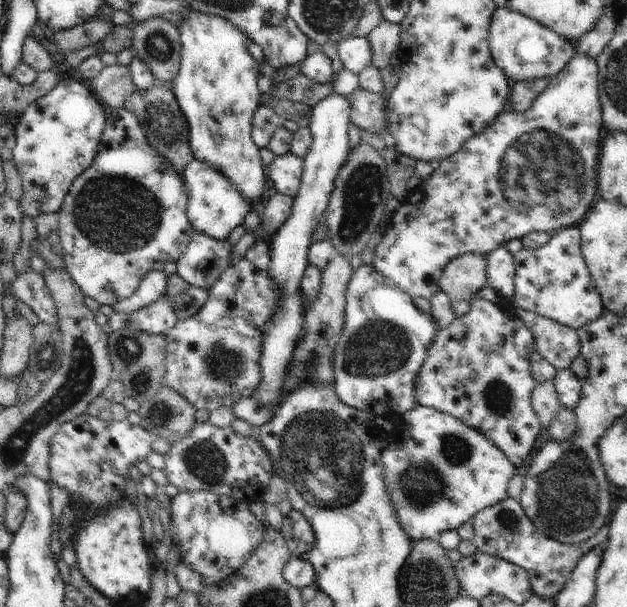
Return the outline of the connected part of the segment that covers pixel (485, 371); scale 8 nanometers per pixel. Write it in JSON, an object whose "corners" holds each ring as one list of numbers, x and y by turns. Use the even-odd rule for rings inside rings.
{"corners":[[484,298,472,300,470,310,464,316,455,317,447,328,440,329,429,346,427,359,417,378,417,404,454,415,474,430,485,433,486,438,494,442,518,470,523,471,530,461,530,451,535,452,532,448,542,427,531,403,536,384,530,364,530,353,536,351,534,344,530,329,517,316,508,316,496,303]]}

